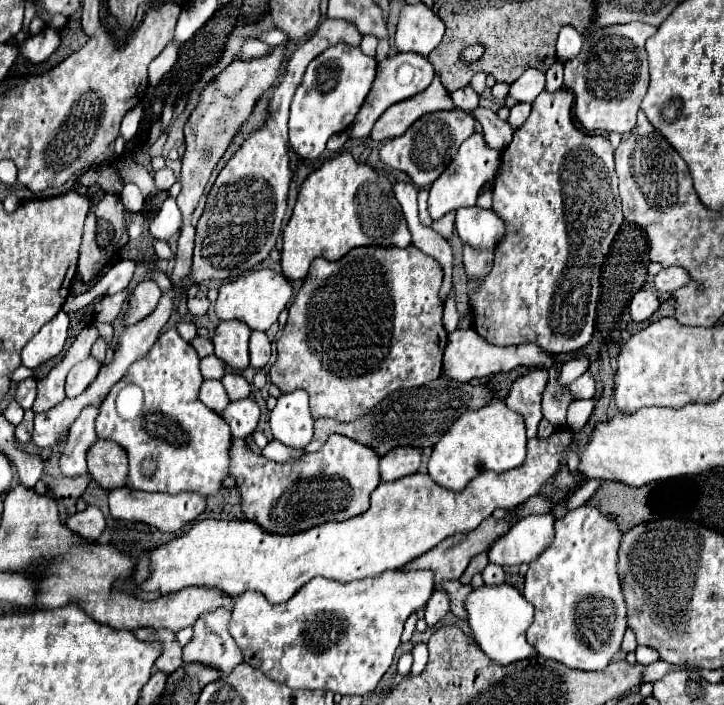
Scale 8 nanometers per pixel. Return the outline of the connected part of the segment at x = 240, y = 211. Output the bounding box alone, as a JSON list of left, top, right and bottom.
[191,19,361,283]

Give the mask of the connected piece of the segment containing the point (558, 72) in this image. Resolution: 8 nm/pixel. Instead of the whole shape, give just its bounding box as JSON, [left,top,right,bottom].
[545,61,564,93]

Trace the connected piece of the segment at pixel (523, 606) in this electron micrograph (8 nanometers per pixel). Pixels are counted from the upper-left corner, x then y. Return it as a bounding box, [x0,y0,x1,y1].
[467,585,535,665]

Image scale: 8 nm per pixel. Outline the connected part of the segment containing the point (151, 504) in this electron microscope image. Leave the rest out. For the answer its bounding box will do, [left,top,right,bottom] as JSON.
[109,487,206,533]

